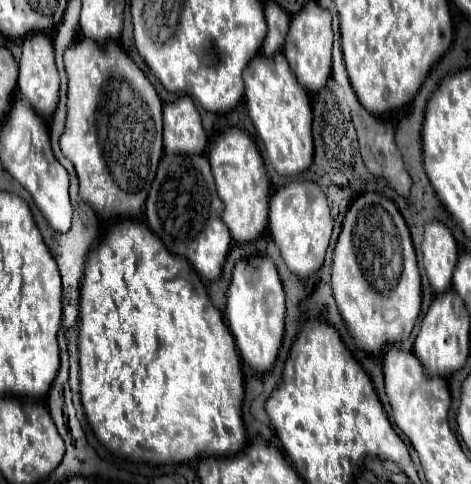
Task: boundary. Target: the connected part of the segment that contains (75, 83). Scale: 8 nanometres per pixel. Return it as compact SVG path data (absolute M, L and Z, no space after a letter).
M78 38L64 54L64 68L68 74L68 116L66 128L60 136L60 150L76 168L80 180L80 196L102 218L136 216L148 198L148 190L154 182L156 166L164 150L162 100L146 74L114 40L100 46L90 38Z

